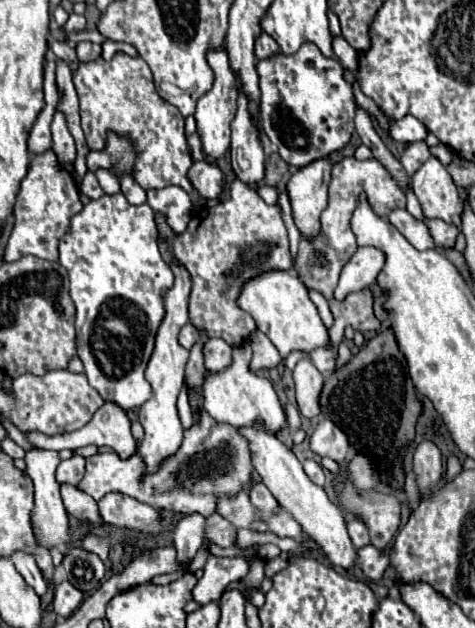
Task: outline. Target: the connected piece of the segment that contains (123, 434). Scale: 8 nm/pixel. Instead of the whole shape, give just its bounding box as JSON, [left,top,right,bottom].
[24,401,136,459]

